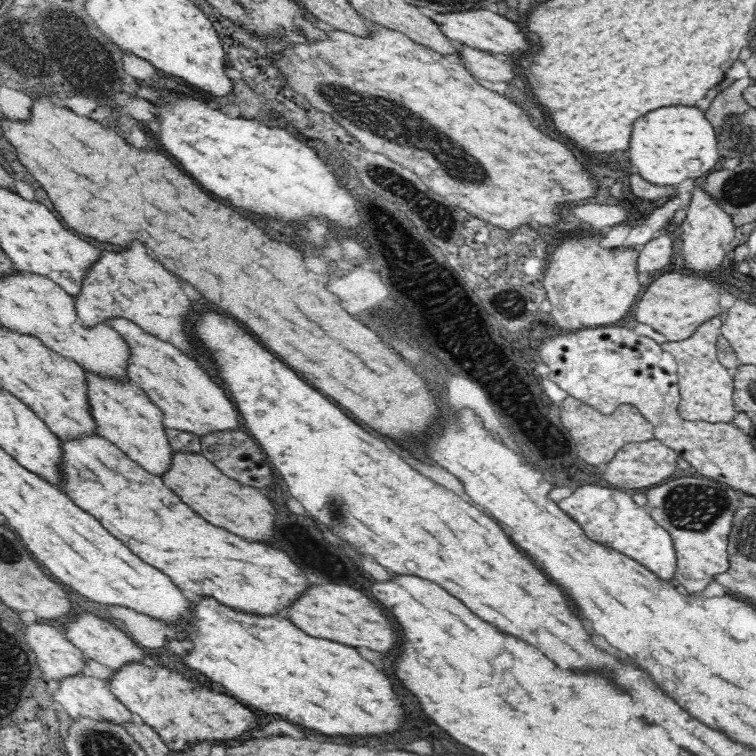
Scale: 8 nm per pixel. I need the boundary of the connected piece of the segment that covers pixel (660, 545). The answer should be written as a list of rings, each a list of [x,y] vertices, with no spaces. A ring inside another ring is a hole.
[[[586,484],[558,504],[582,526],[588,538],[638,561],[662,580],[675,578],[677,558],[670,533],[653,520],[645,507],[636,504],[628,492]]]

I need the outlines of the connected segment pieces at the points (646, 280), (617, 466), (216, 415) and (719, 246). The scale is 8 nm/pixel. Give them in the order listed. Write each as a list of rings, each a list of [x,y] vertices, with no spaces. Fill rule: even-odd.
[[[659,234],[640,248],[636,268],[638,268],[638,276],[644,284],[642,290],[646,290],[646,286],[654,280],[654,276],[658,276],[658,272],[670,260],[677,259],[674,258],[672,252],[678,252],[678,250],[674,248],[670,234],[662,234],[662,236]]]
[[[655,438],[646,442],[628,443],[620,447],[612,460],[606,464],[602,478],[614,486],[622,486],[625,490],[634,488],[642,491],[668,480],[678,469],[677,460],[677,453]]]
[[[112,317],[107,324],[116,328],[130,346],[127,378],[138,384],[138,388],[162,411],[165,428],[192,432],[199,437],[209,432],[231,432],[240,428],[240,418],[236,406],[230,402],[226,392],[186,354],[182,354],[170,342],[158,340],[156,336],[144,332],[134,322],[124,318]]]
[[[698,183],[698,188],[692,192],[690,202],[685,210],[687,215],[684,218],[684,224],[682,224],[682,230],[684,230],[684,234],[682,234],[684,266],[688,272],[716,276],[716,270],[726,256],[724,246],[734,240],[736,226],[734,226],[732,219],[722,212],[722,208],[718,208],[716,202],[710,200],[710,196],[706,194],[701,183]]]

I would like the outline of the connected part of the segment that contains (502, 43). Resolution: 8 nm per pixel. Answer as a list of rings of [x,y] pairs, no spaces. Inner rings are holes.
[[[472,9],[466,12],[450,12],[442,14],[440,12],[428,12],[430,19],[434,21],[438,28],[458,44],[462,43],[472,48],[482,49],[494,56],[507,58],[508,54],[522,54],[528,52],[532,46],[528,44],[526,36],[522,30],[500,14],[494,14],[486,9]]]

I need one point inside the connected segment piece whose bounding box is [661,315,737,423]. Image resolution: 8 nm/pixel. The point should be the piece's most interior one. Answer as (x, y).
(706, 389)

